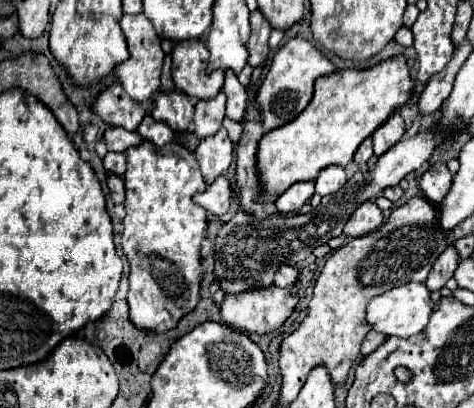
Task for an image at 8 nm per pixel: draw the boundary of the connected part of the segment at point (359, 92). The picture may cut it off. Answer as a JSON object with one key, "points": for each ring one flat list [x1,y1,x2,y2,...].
{"points":[[406,55,390,57,368,69,338,69,320,77,310,107,280,129,268,131,258,145,258,175,262,177,260,201,274,201,298,181,314,181,328,165,348,165,358,145,396,109,410,101,412,87]]}

